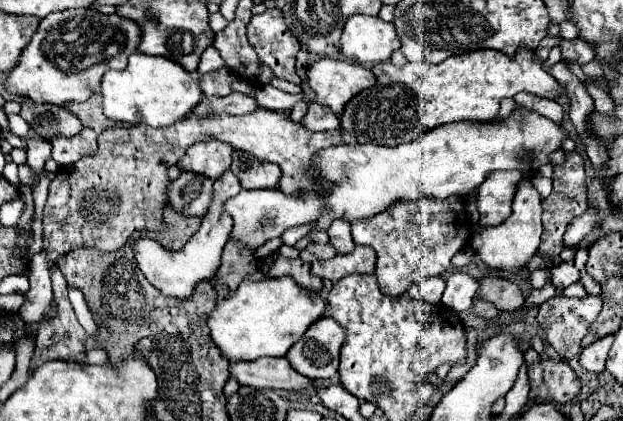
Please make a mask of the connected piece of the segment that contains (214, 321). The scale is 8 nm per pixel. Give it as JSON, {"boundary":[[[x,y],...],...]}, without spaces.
{"boundary":[[[292,277],[242,281],[236,291],[218,301],[208,317],[210,337],[228,361],[254,361],[258,357],[284,357],[306,333],[314,319],[324,315],[324,301],[314,291],[300,287]]]}

